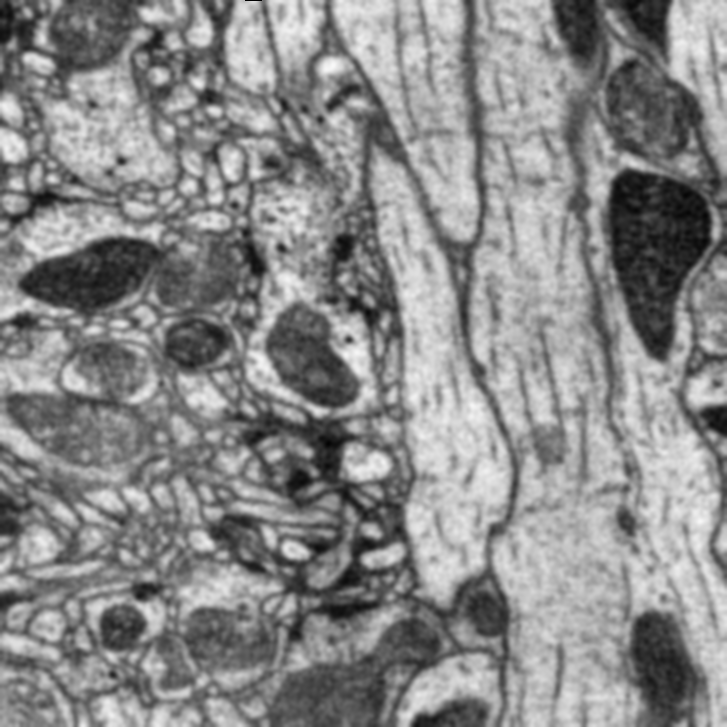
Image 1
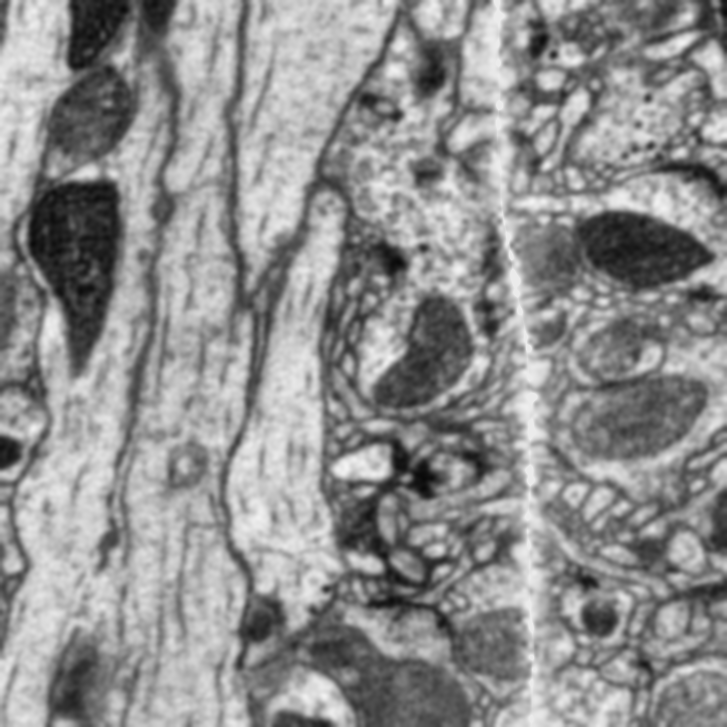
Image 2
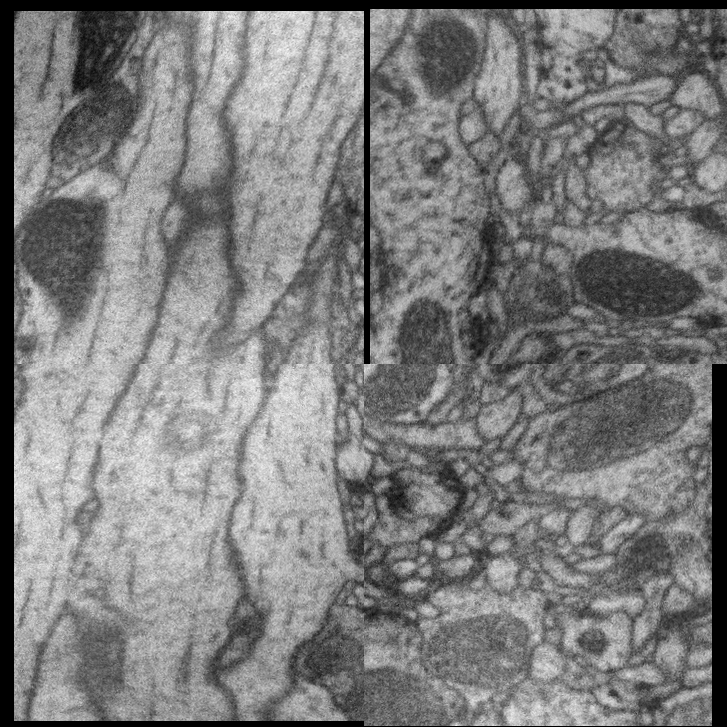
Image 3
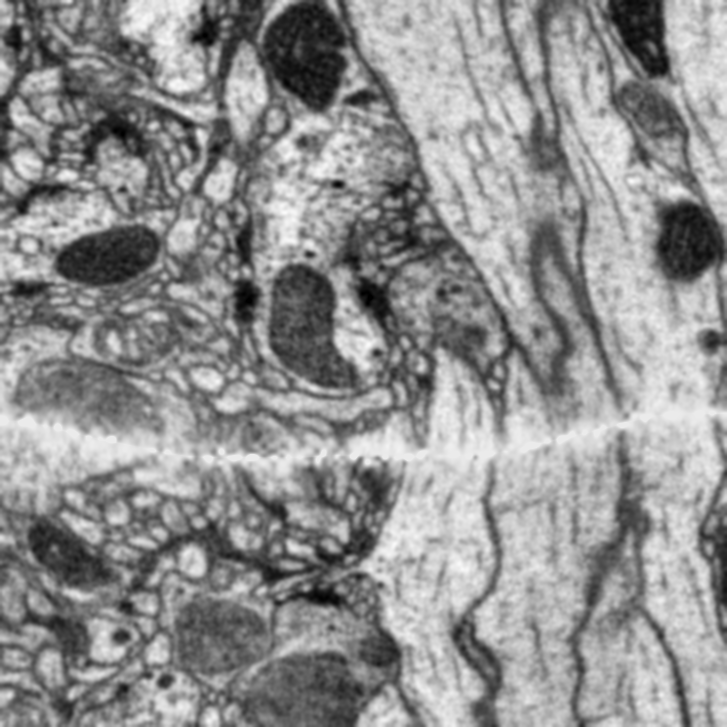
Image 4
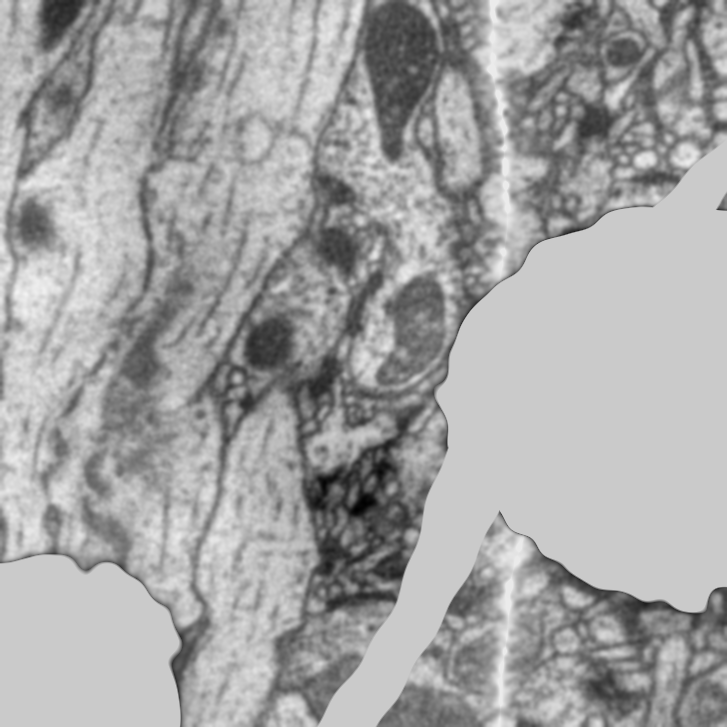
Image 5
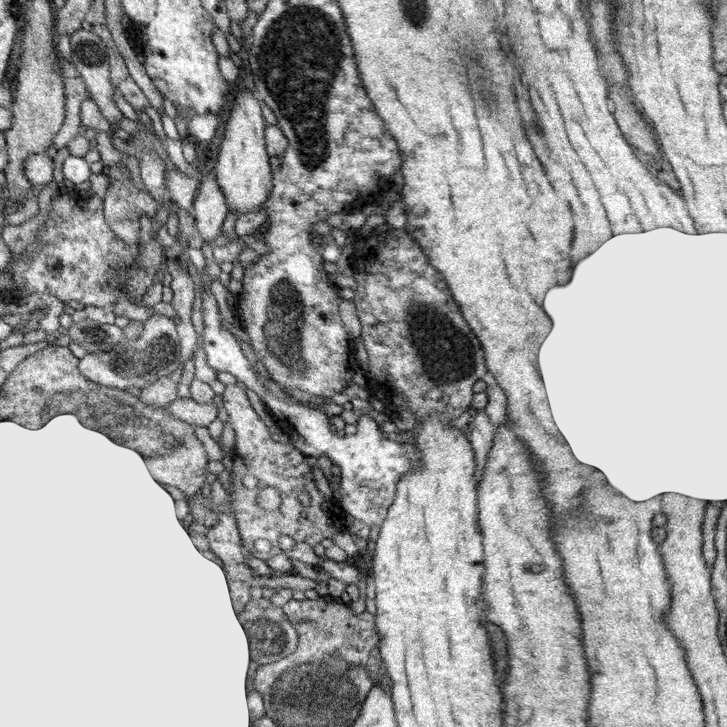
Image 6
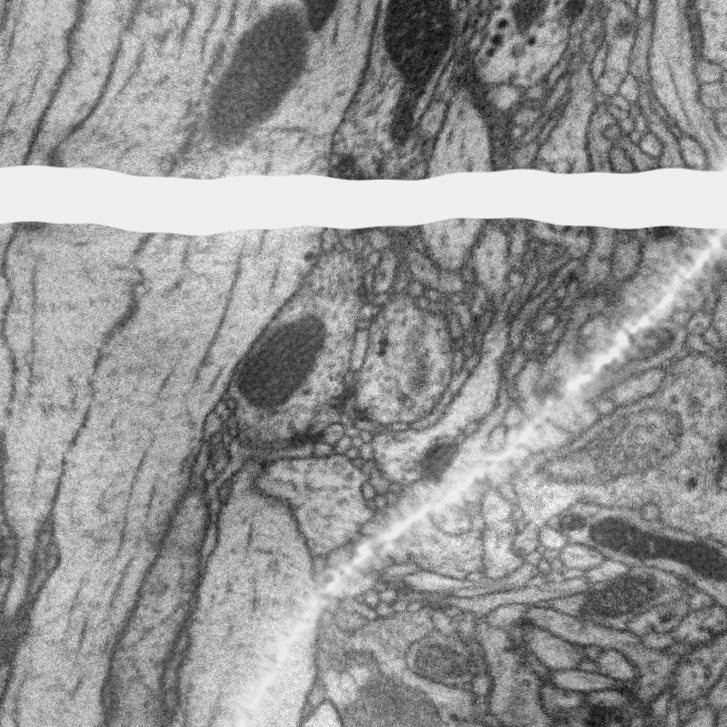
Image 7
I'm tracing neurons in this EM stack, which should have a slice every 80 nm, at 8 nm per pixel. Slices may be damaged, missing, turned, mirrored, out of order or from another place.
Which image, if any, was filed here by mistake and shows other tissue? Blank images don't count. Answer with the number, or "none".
none

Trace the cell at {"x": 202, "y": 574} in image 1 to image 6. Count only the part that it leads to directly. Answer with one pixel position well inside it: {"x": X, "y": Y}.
{"x": 259, "y": 632}

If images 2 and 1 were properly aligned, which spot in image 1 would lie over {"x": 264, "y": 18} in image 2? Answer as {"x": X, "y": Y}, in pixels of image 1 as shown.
{"x": 455, "y": 11}

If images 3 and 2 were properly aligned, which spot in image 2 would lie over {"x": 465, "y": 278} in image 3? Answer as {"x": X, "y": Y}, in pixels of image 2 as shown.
{"x": 478, "y": 269}

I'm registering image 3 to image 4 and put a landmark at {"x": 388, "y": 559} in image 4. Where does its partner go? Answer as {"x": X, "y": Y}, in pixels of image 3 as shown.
{"x": 335, "y": 561}

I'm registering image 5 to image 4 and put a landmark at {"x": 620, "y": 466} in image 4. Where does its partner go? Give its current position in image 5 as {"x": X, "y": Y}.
{"x": 81, "y": 460}

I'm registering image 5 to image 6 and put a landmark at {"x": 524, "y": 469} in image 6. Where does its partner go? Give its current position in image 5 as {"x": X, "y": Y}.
{"x": 178, "y": 464}

